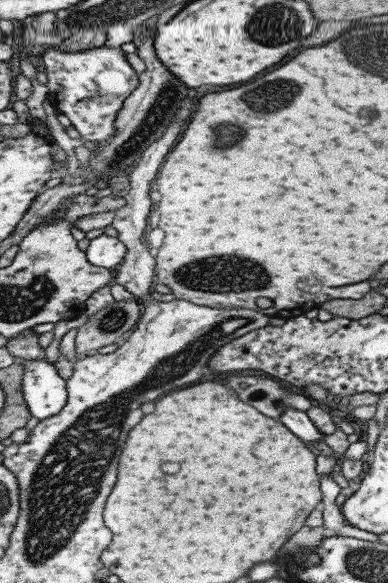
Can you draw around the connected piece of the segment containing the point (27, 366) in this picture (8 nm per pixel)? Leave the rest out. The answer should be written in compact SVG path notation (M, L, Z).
M45 359L25 360L22 369L20 390L22 390L22 399L30 415L38 420L48 419L48 417L56 415L66 403L65 380L58 376L54 366Z

